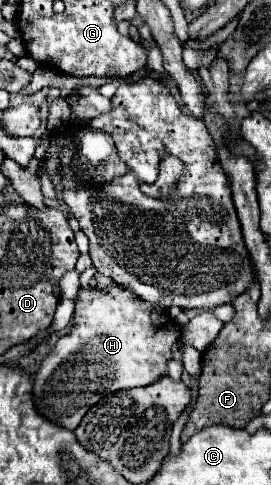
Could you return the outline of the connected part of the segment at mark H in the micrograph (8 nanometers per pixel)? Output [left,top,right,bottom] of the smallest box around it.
[33,286,179,430]

